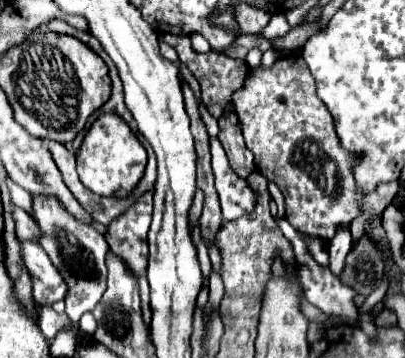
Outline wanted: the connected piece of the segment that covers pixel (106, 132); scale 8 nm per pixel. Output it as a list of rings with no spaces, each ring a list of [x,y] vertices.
[[[101,114],[87,130],[77,154],[77,172],[81,182],[99,196],[127,196],[143,178],[147,152],[135,132],[117,114]]]

